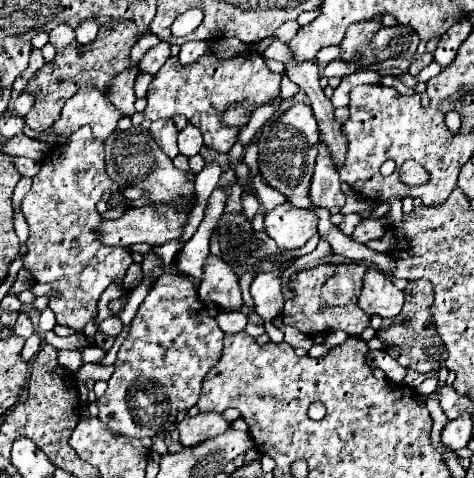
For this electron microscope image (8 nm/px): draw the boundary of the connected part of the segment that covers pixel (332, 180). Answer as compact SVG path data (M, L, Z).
M324 141L318 143L318 157L316 157L316 167L310 183L310 199L316 207L342 207L346 197L340 191L340 179L330 155L330 149Z

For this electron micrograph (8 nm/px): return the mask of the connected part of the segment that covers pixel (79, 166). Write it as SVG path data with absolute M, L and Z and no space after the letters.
M80 127L80 131L74 131L64 145L56 145L46 153L46 157L42 159L42 167L38 175L32 177L32 181L32 189L22 201L22 213L26 217L26 223L30 225L30 237L26 241L28 251L22 257L24 269L30 271L36 283L46 283L56 291L56 295L60 295L58 299L48 297L48 307L54 311L56 321L60 325L72 327L76 335L84 335L84 327L98 317L98 299L102 291L110 283L122 285L126 269L132 265L130 247L104 245L96 231L96 227L104 221L96 211L96 203L112 187L112 181L108 179L104 169L104 143L92 137L90 127Z

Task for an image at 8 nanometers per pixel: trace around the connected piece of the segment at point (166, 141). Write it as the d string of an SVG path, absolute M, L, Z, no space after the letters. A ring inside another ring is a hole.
M160 119L160 121L154 121L150 125L150 133L152 137L156 139L156 143L160 145L160 149L170 155L170 159L174 159L178 155L178 147L176 147L176 135L178 135L178 129L174 125L172 119Z

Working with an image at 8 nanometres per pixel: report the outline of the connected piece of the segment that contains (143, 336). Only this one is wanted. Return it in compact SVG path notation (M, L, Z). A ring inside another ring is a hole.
M160 275L138 307L136 317L130 323L128 337L124 339L116 355L114 373L108 379L108 389L98 399L98 419L114 435L122 435L128 439L156 437L158 433L168 431L180 411L186 411L198 403L204 375L220 361L222 339L224 333L222 329L218 329L216 319L208 315L208 309L198 297L198 289L194 287L194 283L186 275Z

